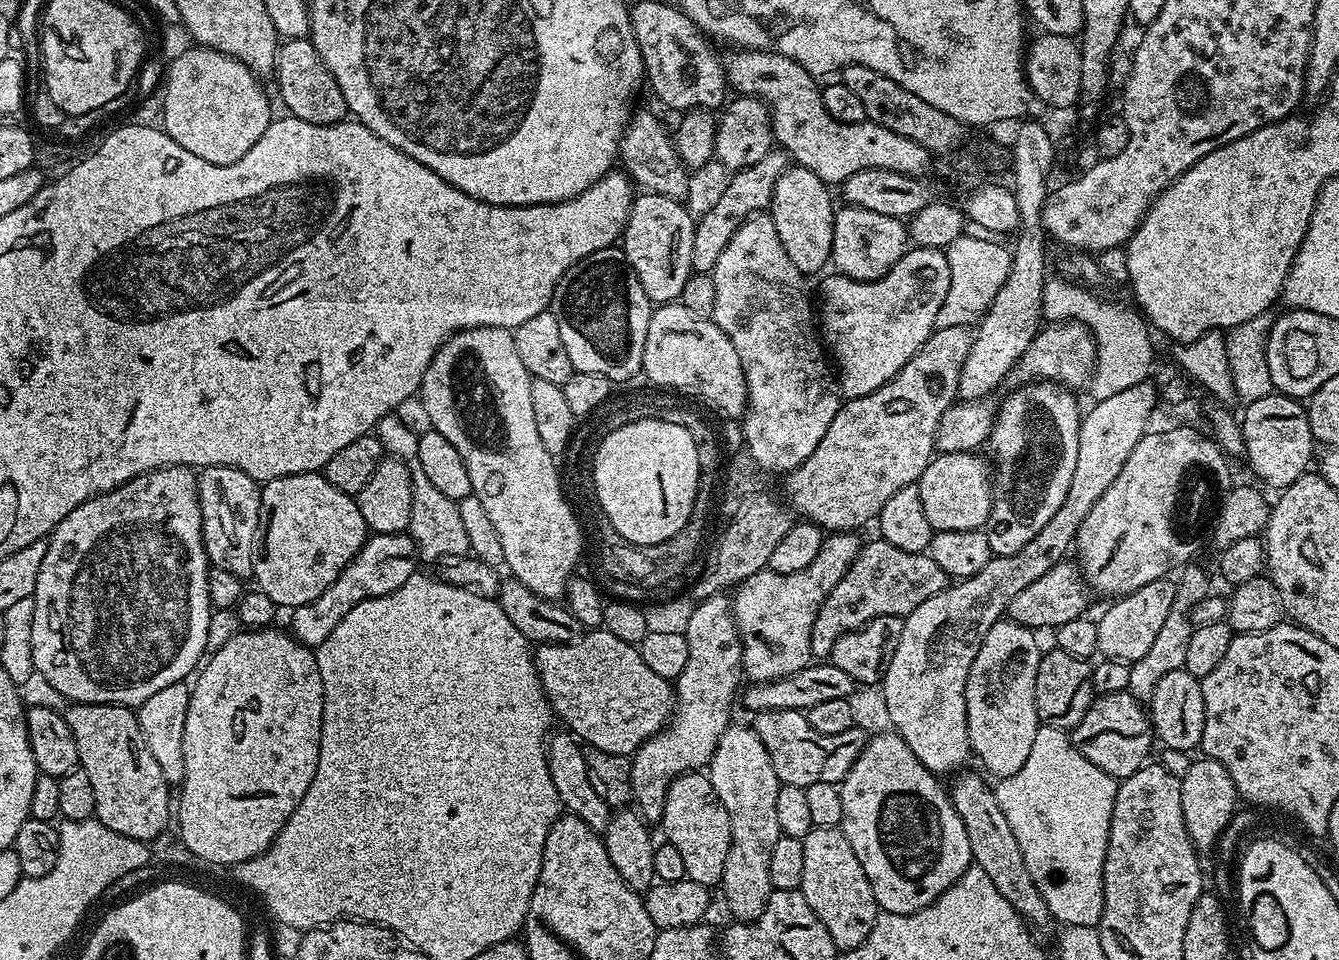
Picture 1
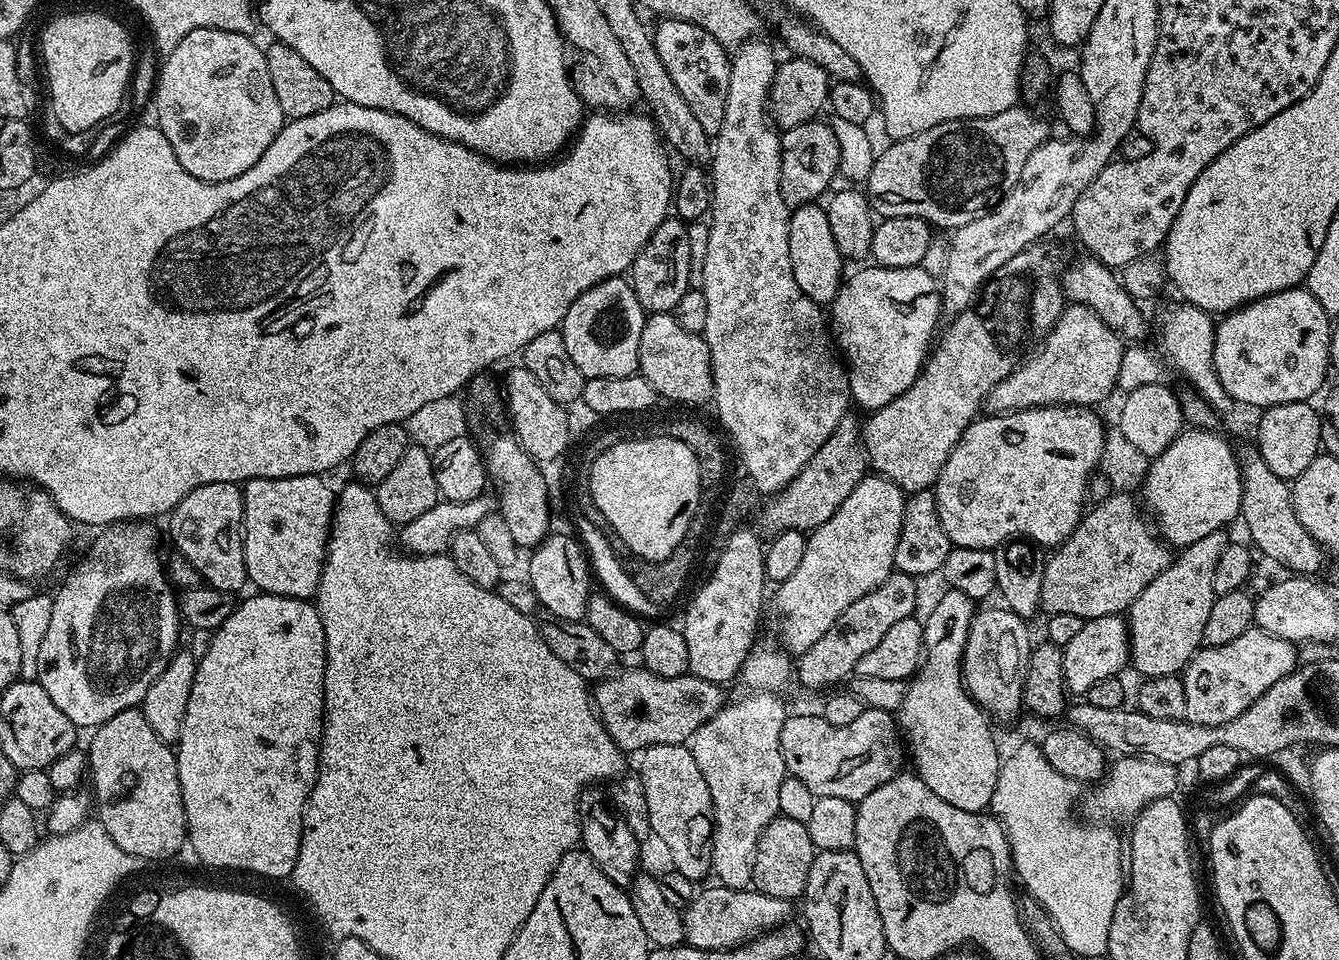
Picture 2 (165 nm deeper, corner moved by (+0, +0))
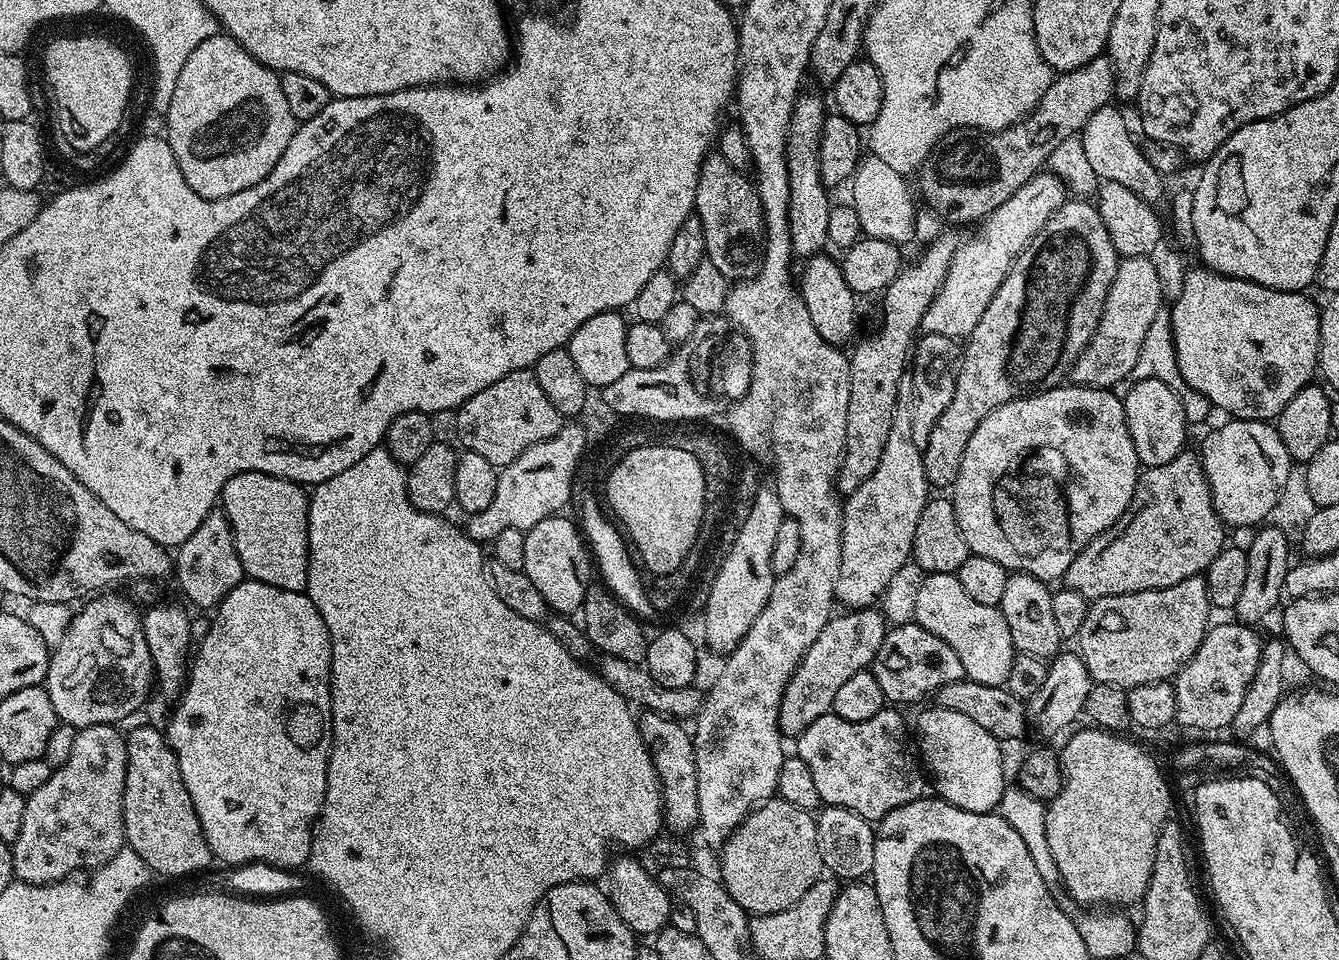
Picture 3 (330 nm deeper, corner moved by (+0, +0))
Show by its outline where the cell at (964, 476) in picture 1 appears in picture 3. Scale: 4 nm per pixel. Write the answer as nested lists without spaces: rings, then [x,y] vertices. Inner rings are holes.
[[[1068,382],[1063,386],[1049,388],[1047,392],[1033,392],[1018,400],[999,404],[990,414],[986,414],[986,418],[978,422],[978,430],[970,434],[970,442],[966,442],[966,452],[962,454],[962,464],[958,466],[958,478],[950,489],[950,499],[958,518],[958,526],[962,526],[962,538],[966,538],[966,546],[971,555],[990,558],[998,562],[998,566],[1008,569],[1009,573],[1025,572],[1039,580],[1053,582],[1052,580],[1059,581],[1066,574],[1070,562],[1074,562],[1076,555],[1095,536],[1118,522],[1134,498],[1141,471],[1142,461],[1126,426],[1123,399],[1110,388],[1084,388],[1080,384]]]

